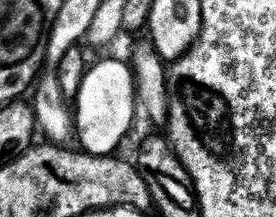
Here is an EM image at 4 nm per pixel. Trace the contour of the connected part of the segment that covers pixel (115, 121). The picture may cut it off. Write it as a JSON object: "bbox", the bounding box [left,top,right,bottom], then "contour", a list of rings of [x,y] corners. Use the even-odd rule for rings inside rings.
{"bbox":[75,59,137,154],"contour":[[[105,59],[86,70],[83,87],[75,100],[75,127],[86,154],[114,154],[127,133],[134,128],[137,104],[137,79],[130,64],[117,59]]]}

